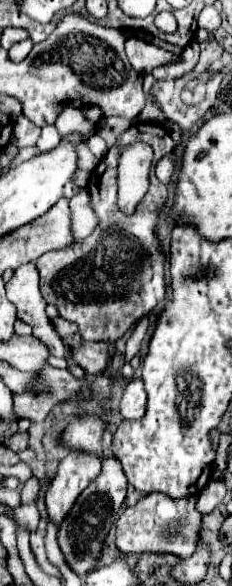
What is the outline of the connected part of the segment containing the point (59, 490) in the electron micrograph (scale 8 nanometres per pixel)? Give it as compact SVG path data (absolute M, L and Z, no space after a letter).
M82 450L70 452L58 464L58 472L46 490L48 516L60 524L80 492L100 474L100 458Z

